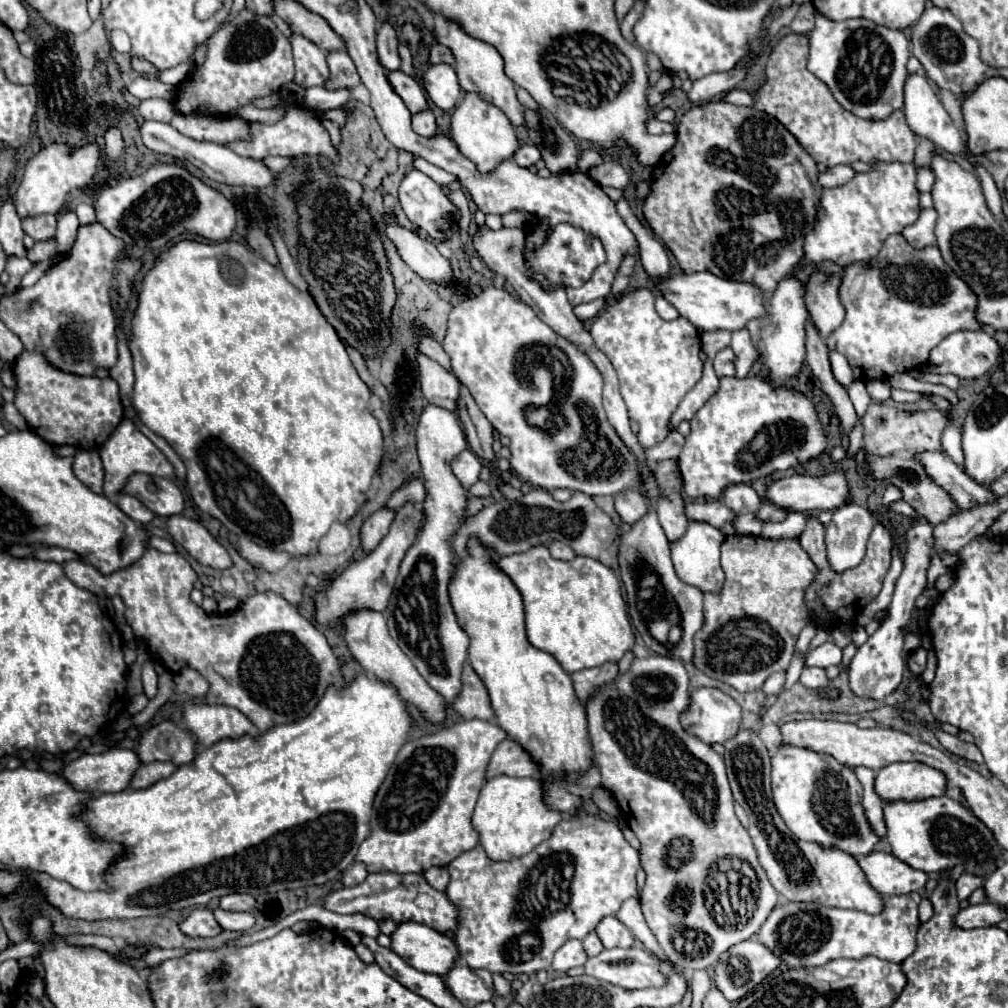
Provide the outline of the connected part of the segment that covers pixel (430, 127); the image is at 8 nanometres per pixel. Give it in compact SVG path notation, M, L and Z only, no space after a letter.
M429 108L413 114L413 130L421 136L433 136L437 126L435 126L435 116Z

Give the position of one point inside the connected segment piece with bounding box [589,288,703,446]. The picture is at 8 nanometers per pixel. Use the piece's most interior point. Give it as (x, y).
(657, 362)

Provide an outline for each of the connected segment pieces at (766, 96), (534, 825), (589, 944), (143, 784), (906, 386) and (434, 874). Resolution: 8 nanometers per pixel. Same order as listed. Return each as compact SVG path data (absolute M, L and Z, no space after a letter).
M787 34L775 44L765 68L765 82L753 94L753 106L777 118L813 160L825 166L851 164L855 160L911 162L917 148L917 136L909 128L905 114L895 110L885 120L865 120L845 110L833 98L829 86L807 70L807 50L809 40L805 34Z
M495 776L481 788L473 812L473 828L479 834L479 844L493 862L509 862L529 854L539 842L547 840L559 824L561 814L553 812L543 802L543 788L537 778Z
M591 932L591 934L587 934L587 936L583 938L583 948L585 948L587 956L597 956L597 954L603 950L603 944L601 944L599 936L597 936L595 932Z
M151 762L151 764L141 764L137 768L137 772L131 778L131 788L147 788L151 784L155 784L159 778L167 778L175 772L175 764L173 762Z
M897 372L893 376L887 378L891 386L895 388L901 388L901 390L911 390L911 392L927 392L927 394L939 394L939 396L945 396L947 400L951 400L953 404L957 402L957 396L945 388L945 386L935 386L935 384L923 384L923 382L917 382L915 378L911 378L907 372Z
M431 868L431 870L425 870L423 872L425 880L429 886L433 886L435 890L443 892L447 888L447 882L449 882L449 874L445 868Z

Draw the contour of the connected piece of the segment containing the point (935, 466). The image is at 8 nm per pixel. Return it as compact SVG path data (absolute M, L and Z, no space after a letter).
M923 452L917 458L923 462L927 474L953 496L961 510L971 510L979 504L993 504L993 492L979 486L973 478L967 478L967 474L963 474L957 464L947 462L943 454Z

